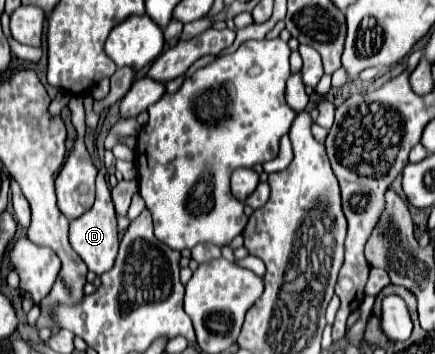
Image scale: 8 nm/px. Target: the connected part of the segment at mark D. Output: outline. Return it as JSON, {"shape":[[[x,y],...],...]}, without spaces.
{"shape":[[[103,175],[97,177],[95,205],[85,215],[71,221],[69,241],[71,241],[71,247],[77,251],[77,255],[85,261],[89,271],[93,271],[95,275],[103,275],[113,267],[117,247],[119,247],[119,237],[117,237],[117,219],[115,219],[115,209],[113,209],[113,201],[111,201],[111,189],[105,183]]]}

